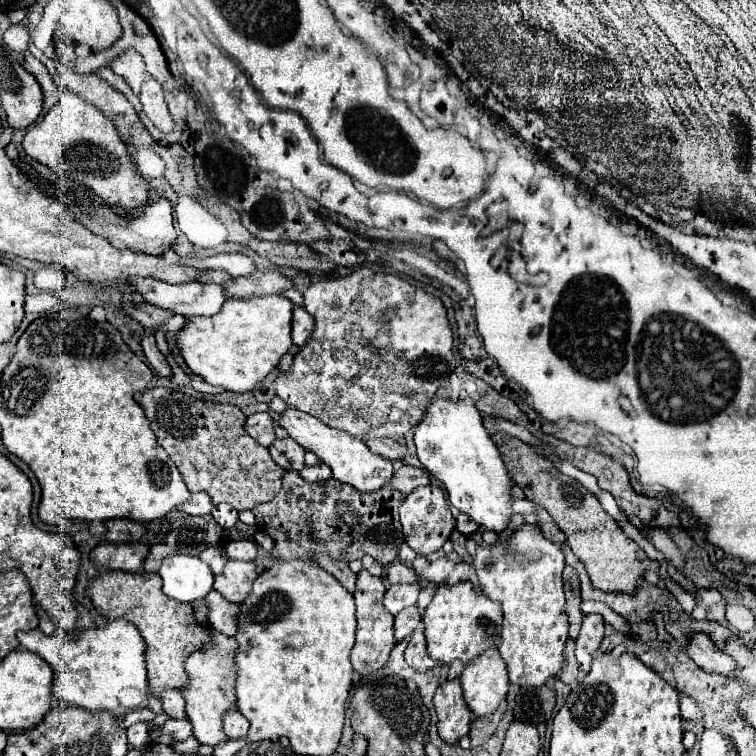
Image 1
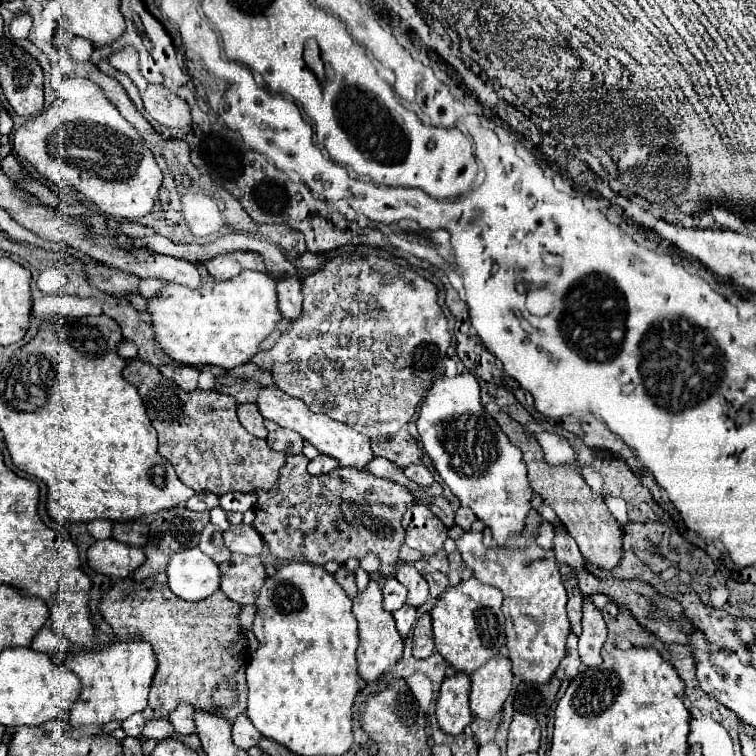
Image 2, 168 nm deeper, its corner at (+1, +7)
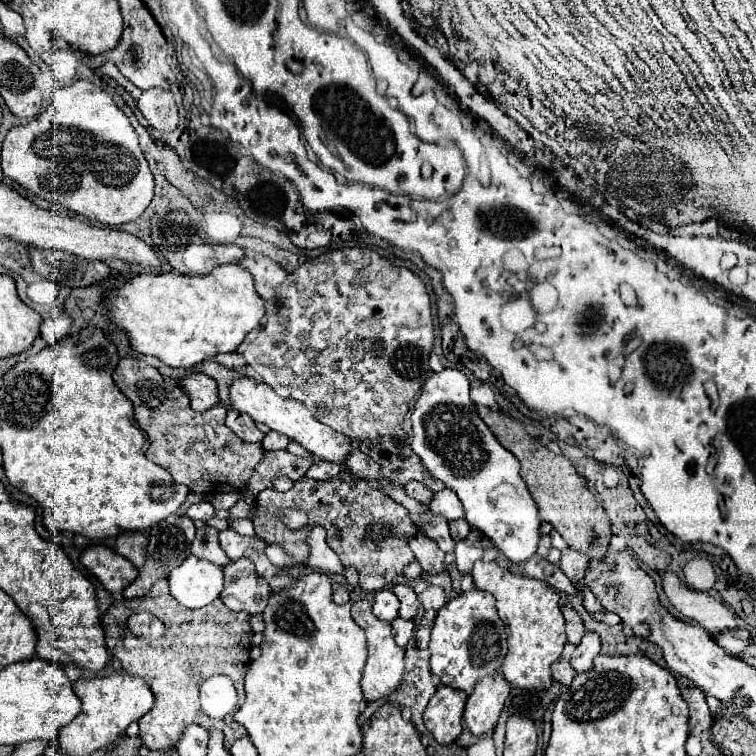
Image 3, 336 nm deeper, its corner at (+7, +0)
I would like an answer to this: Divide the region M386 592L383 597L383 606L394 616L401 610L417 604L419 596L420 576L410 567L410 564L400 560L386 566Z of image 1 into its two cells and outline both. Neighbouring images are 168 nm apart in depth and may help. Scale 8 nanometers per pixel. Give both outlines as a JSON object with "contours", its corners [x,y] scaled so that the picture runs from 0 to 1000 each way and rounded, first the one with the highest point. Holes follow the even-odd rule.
{"contours":[[[[524,741],[517,743],[515,749],[511,749],[509,770],[512,772],[538,772],[550,769],[556,769],[556,762],[542,750],[542,746]]],[[[556,769],[538,772],[516,774],[512,772],[511,783],[507,790],[507,802],[521,815],[528,812],[530,807],[552,799],[554,788]]]]}

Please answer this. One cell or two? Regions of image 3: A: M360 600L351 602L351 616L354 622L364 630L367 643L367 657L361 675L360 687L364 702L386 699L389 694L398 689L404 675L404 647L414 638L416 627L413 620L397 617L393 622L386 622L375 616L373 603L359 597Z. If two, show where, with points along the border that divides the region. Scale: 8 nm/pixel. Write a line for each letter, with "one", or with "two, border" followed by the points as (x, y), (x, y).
A: two, border (391, 622), (392, 637), (403, 649)

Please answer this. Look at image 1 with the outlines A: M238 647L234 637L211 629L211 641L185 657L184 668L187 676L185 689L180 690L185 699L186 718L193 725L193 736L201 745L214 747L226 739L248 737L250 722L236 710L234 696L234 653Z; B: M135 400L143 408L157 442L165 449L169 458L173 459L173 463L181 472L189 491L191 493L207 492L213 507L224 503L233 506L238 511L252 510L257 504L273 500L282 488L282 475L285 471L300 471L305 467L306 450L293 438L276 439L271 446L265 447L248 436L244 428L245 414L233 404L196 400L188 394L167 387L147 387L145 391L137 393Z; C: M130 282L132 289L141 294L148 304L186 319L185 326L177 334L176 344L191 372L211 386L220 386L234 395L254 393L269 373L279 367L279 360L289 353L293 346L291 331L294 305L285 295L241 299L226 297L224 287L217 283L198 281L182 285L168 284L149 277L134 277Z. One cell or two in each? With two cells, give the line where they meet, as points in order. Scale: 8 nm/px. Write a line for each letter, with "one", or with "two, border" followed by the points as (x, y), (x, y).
A: two, border (235, 709), (229, 708), (221, 716), (221, 730), (228, 736)
B: two, border (268, 447), (272, 459), (281, 468), (286, 470)
C: two, border (226, 297), (220, 310), (212, 315), (194, 316), (186, 319)

